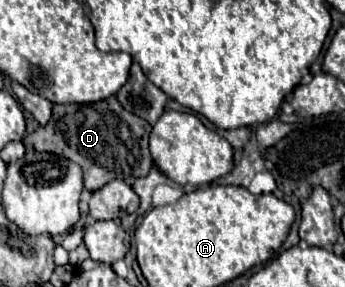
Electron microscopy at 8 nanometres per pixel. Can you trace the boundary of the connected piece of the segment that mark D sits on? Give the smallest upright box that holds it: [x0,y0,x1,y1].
[23,96,153,190]

